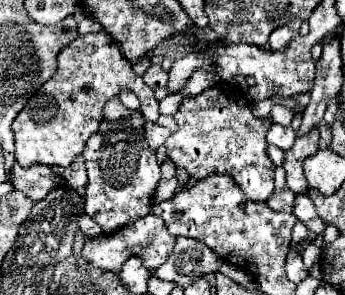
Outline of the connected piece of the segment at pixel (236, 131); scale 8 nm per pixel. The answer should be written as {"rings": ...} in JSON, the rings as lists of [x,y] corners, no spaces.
{"rings":[[[219,82],[203,94],[185,100],[173,118],[179,124],[179,130],[169,136],[165,148],[175,166],[185,168],[195,180],[201,180],[207,174],[227,174],[257,202],[265,202],[273,194],[275,166],[267,156],[265,140],[273,122],[271,116],[257,118],[251,112],[251,104],[239,86]]]}

